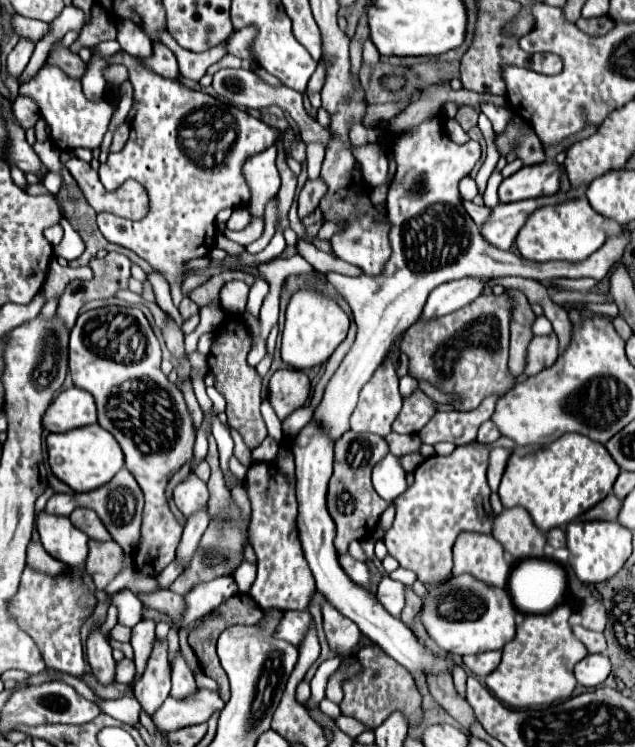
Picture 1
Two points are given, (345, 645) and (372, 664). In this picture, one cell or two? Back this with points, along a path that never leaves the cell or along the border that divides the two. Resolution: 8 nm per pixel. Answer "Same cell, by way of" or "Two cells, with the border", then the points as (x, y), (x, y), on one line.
Two cells, with the border (339, 704), (341, 704), (344, 697), (344, 684), (349, 679), (361, 674), (362, 665), (358, 658), (361, 646)

